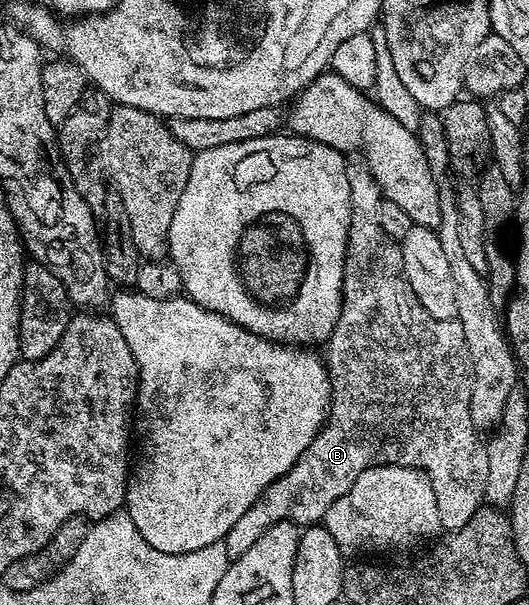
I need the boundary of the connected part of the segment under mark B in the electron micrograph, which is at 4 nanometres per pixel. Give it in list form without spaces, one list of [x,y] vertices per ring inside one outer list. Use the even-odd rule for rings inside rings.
[[[354,159],[346,161],[350,226],[348,227],[346,262],[344,263],[344,279],[342,280],[342,310],[330,340],[324,345],[324,350],[326,349],[324,360],[326,369],[330,372],[330,412],[326,414],[322,429],[316,435],[316,439],[312,439],[312,443],[304,451],[304,455],[300,455],[296,464],[284,475],[280,475],[280,479],[276,479],[276,483],[272,483],[263,491],[260,499],[256,499],[256,503],[252,503],[252,507],[248,507],[248,511],[244,511],[244,515],[240,515],[240,519],[236,519],[236,523],[232,523],[232,531],[228,531],[228,535],[224,538],[228,547],[228,555],[232,559],[244,555],[244,551],[248,551],[248,547],[252,547],[252,543],[256,543],[256,539],[260,539],[260,535],[264,535],[264,531],[268,531],[268,527],[272,527],[276,523],[292,521],[299,527],[319,524],[325,518],[328,507],[332,507],[332,503],[336,503],[336,499],[340,499],[340,495],[344,495],[344,491],[348,491],[348,487],[352,487],[352,483],[356,483],[356,479],[360,479],[360,475],[374,465],[412,467],[425,473],[427,479],[432,483],[432,491],[436,491],[436,503],[440,507],[443,530],[453,531],[464,527],[464,523],[468,523],[468,519],[472,519],[472,515],[476,515],[476,511],[484,504],[486,484],[488,483],[488,455],[486,454],[486,441],[483,434],[472,423],[472,415],[470,414],[472,379],[474,377],[470,373],[470,356],[468,355],[468,343],[464,339],[464,327],[460,327],[457,319],[452,321],[434,319],[432,315],[428,315],[426,308],[418,302],[412,287],[406,281],[401,244],[395,238],[387,235],[384,227],[380,227],[378,203],[383,200],[382,188],[376,183],[376,179],[365,161],[352,160]]]

